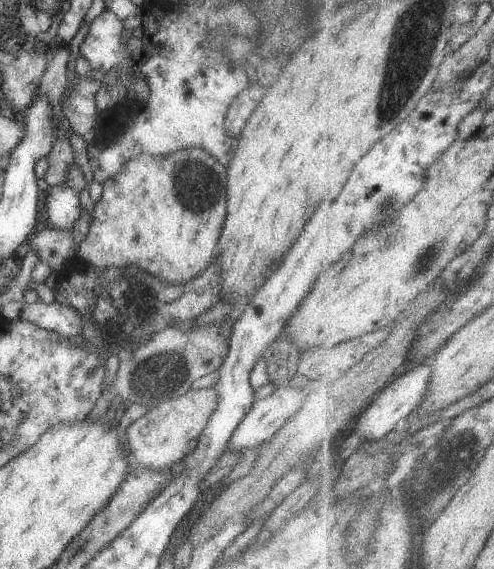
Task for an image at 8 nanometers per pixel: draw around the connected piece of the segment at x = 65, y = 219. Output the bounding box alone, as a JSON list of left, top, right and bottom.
[46,182,81,231]

